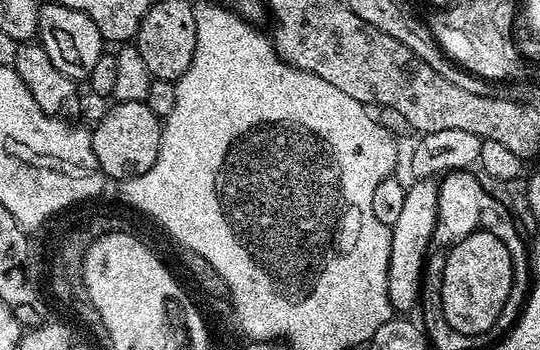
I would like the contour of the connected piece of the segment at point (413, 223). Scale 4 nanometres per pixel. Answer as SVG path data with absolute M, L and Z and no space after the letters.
M417 178L405 189L403 207L399 219L391 226L391 258L387 266L387 292L394 313L409 314L418 307L421 299L421 276L426 257L431 252L433 231L437 225L439 206L438 181L433 178Z

